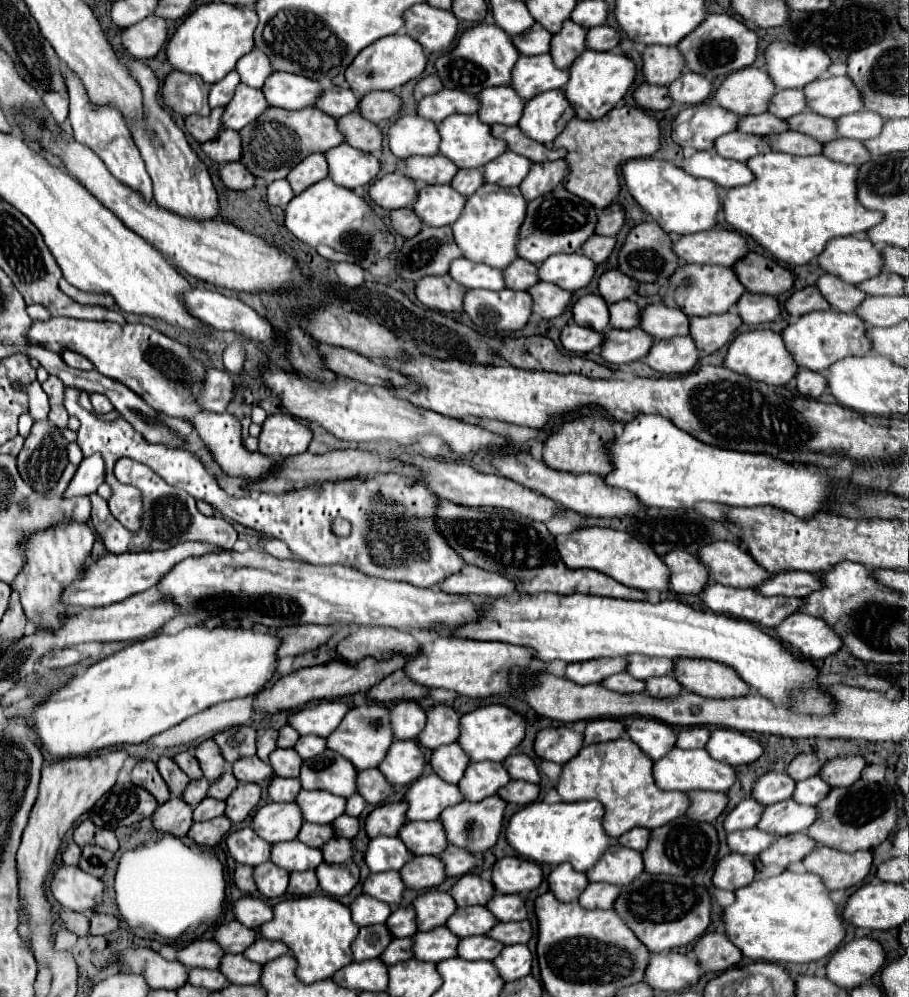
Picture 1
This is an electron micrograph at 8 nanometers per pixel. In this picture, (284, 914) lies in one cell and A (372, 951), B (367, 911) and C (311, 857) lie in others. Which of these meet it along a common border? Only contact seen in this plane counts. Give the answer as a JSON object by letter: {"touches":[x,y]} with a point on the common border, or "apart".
{"A":{"touches":[351,942]},"B":{"touches":[352,918]},"C":"apart"}

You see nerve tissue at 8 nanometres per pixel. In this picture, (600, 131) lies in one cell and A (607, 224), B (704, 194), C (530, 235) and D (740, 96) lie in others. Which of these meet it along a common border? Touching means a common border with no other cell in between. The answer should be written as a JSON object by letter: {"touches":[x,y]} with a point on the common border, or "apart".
{"A":{"touches":[608,205]},"B":{"touches":[632,159]},"C":{"touches":[579,197]},"D":"apart"}

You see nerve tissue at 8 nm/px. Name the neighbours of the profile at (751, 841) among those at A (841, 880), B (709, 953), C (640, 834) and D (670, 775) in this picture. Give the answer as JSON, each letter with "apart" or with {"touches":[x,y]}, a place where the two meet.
{"A":"apart","B":"apart","C":"apart","D":"apart"}

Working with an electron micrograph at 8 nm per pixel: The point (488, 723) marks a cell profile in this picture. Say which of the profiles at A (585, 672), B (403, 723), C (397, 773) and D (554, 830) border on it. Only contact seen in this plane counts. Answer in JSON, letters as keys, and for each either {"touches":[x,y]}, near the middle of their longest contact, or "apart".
{"A":"apart","B":"apart","C":"apart","D":"apart"}

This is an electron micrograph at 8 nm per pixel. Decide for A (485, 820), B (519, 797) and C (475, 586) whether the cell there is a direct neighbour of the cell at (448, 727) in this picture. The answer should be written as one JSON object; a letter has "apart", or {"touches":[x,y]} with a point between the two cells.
{"A":"apart","B":"apart","C":"apart"}

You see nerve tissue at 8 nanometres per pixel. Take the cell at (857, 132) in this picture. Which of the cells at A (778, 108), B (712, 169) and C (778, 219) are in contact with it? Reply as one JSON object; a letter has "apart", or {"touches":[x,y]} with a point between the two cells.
{"A":"apart","B":"apart","C":"apart"}

